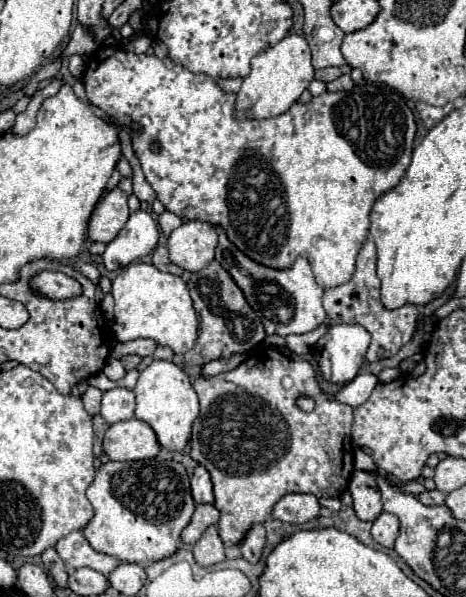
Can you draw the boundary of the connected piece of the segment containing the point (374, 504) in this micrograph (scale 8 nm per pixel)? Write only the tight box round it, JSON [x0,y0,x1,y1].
[349,471,383,521]

